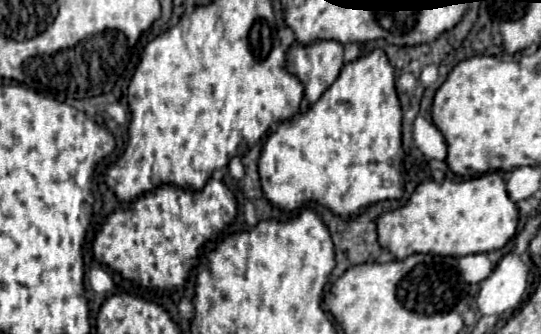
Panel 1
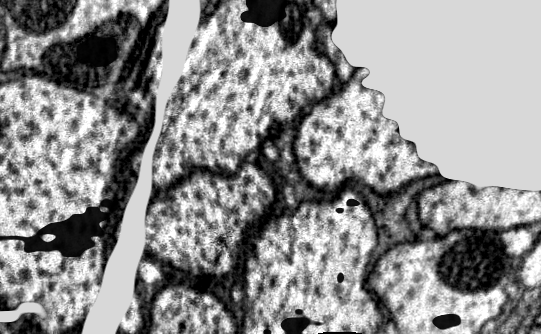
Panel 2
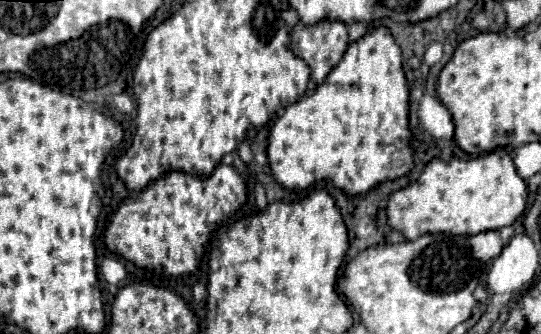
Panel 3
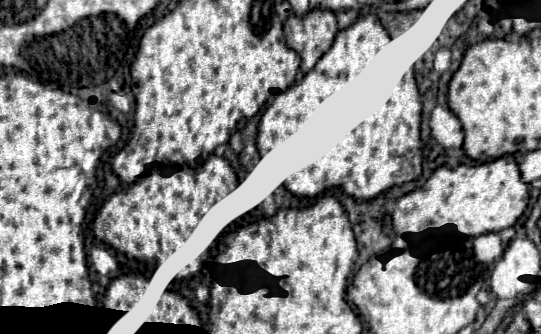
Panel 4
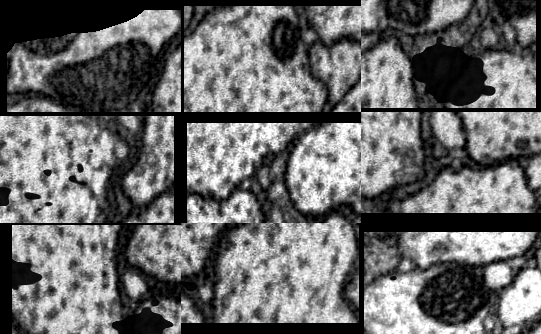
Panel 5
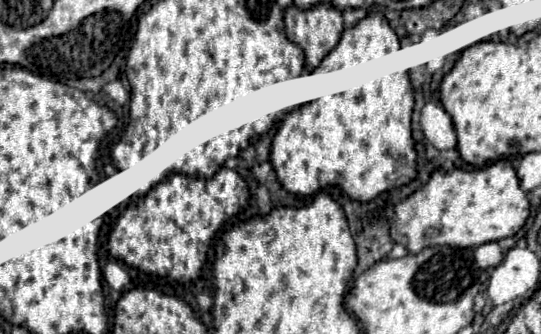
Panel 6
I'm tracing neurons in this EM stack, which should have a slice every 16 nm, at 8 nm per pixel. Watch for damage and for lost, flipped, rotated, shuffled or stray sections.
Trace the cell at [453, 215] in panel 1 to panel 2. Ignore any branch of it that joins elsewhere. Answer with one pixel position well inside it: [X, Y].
[501, 193]

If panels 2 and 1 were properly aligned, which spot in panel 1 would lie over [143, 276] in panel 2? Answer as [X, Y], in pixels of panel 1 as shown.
[93, 285]

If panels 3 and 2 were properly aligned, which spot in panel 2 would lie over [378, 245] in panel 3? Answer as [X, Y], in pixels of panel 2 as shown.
[408, 242]

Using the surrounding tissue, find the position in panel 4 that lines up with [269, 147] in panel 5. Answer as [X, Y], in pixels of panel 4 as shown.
[242, 111]

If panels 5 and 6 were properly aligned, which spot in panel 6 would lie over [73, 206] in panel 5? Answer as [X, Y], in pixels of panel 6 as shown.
[62, 176]

